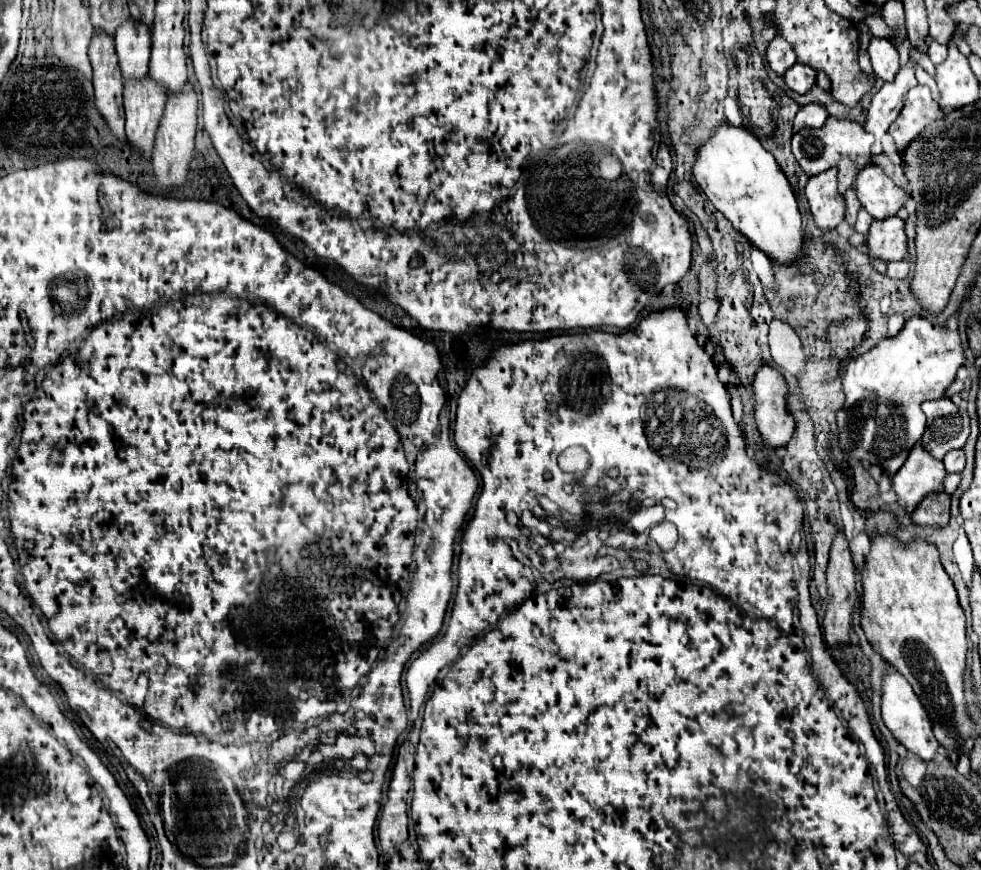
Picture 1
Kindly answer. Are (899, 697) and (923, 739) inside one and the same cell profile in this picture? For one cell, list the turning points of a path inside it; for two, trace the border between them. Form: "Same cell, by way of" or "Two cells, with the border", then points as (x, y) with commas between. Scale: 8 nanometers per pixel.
Same cell, by way of (914, 719)

